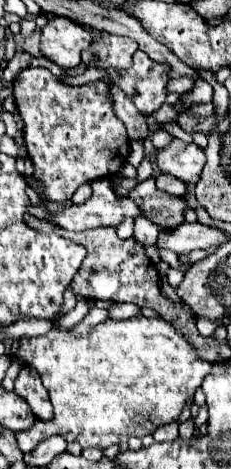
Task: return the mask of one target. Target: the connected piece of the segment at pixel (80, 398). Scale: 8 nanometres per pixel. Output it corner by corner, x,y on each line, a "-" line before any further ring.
131,317
125,321
107,319
105,323
99,323
89,337
83,339
77,339
69,329
53,329
43,337
21,339
17,357
25,365
39,371
55,409
55,417
51,421
35,421
29,431
17,433
17,443
23,453
51,435
61,435
65,441
77,441
83,449
105,449
109,445
121,443
121,439
141,439
151,435
157,427
179,419
185,403
195,395
195,389
201,387
201,381
211,371
211,363
201,361
195,347
183,337
183,333
163,317

